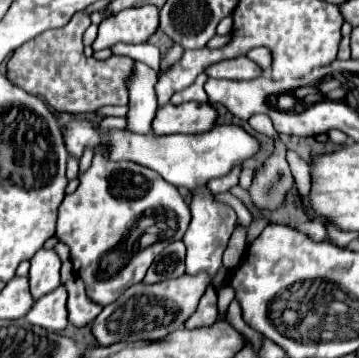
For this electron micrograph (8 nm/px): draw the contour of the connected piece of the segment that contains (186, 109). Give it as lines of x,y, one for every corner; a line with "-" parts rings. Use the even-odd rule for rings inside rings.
181,103
163,105
153,119
153,131
157,135
171,133
205,133
217,121
217,109
209,103

